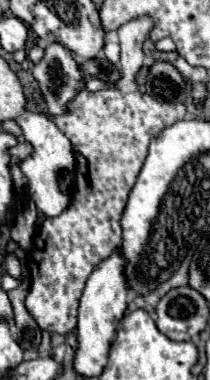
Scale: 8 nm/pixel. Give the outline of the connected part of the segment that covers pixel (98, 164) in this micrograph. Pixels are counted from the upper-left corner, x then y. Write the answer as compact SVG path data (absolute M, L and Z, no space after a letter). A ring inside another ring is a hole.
M140 16L136 20L130 20L128 24L118 28L120 36L120 72L122 78L118 80L118 90L101 90L88 92L82 90L72 104L68 104L68 114L56 116L56 126L70 138L74 154L76 154L76 192L78 198L72 198L72 204L68 210L64 210L56 218L46 218L38 236L34 238L34 250L32 250L32 284L30 294L26 296L26 310L30 316L38 322L38 326L50 334L66 334L76 328L78 322L78 304L80 296L86 284L86 278L96 268L100 260L104 260L112 248L116 248L122 242L122 212L128 202L128 194L136 184L136 178L140 174L140 168L148 154L148 142L152 136L160 134L168 124L174 124L176 120L186 118L186 106L184 104L158 104L154 98L146 98L138 92L138 86L134 82L134 74L142 68L142 44L148 40L148 34L154 28L154 20L150 16Z

